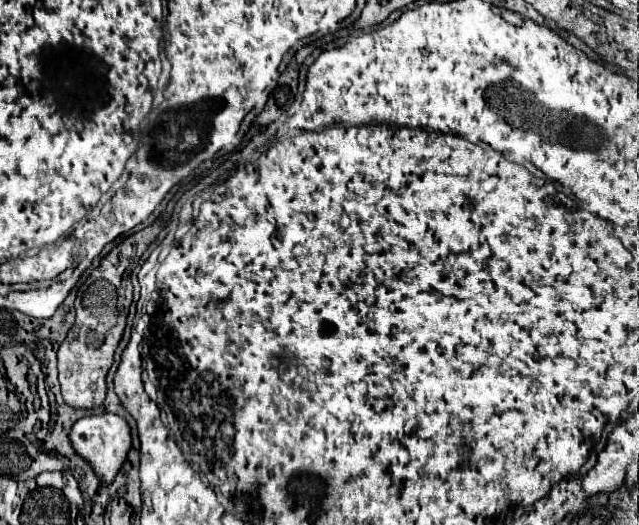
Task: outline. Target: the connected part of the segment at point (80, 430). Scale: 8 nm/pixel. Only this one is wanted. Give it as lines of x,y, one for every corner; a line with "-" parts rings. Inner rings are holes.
110,412
98,414
98,416
86,416
78,422
72,426
70,436
68,436
74,452
92,466
94,474
98,476
98,480
102,484
112,484
116,474
120,472
122,464
126,462
126,454
130,450
130,426
126,424
126,420
122,416
116,416
-
118,440
122,440
122,442
118,442

